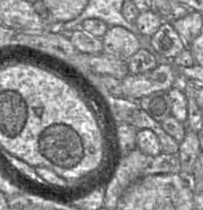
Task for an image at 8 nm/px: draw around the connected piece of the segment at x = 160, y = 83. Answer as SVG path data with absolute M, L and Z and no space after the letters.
M160 62L151 71L127 74L120 82L123 97L138 101L154 92L167 92L179 83L179 76L172 62Z

